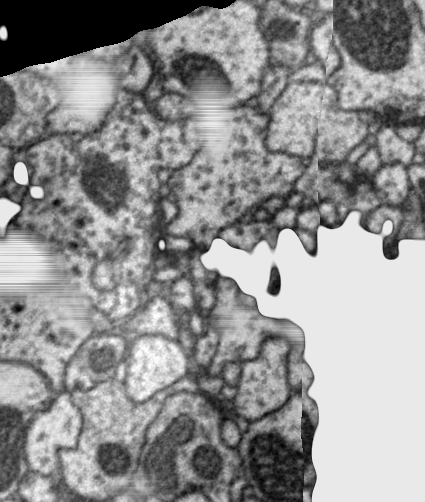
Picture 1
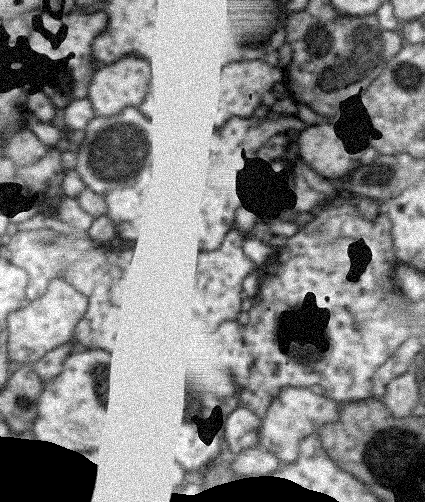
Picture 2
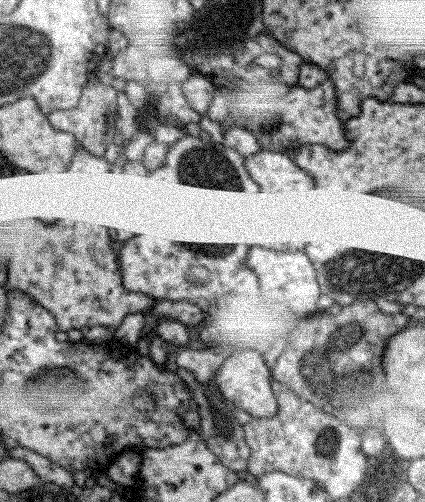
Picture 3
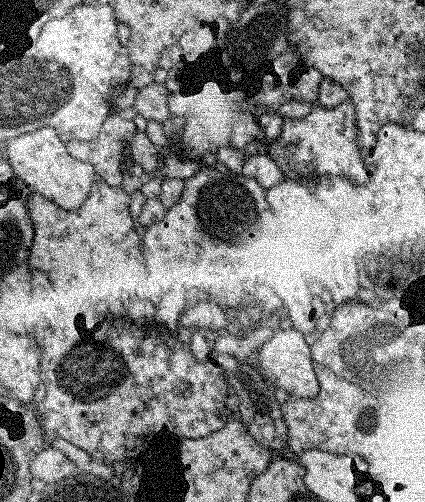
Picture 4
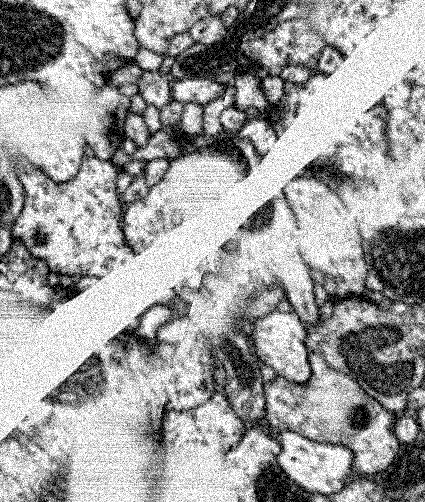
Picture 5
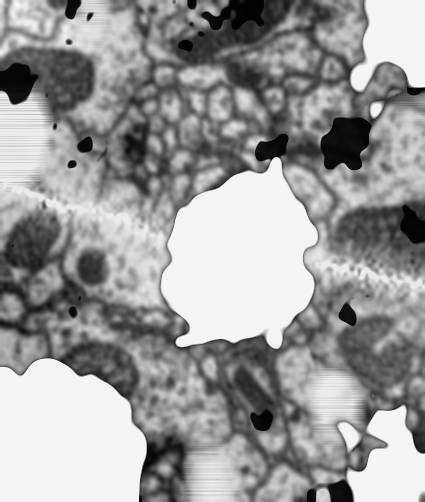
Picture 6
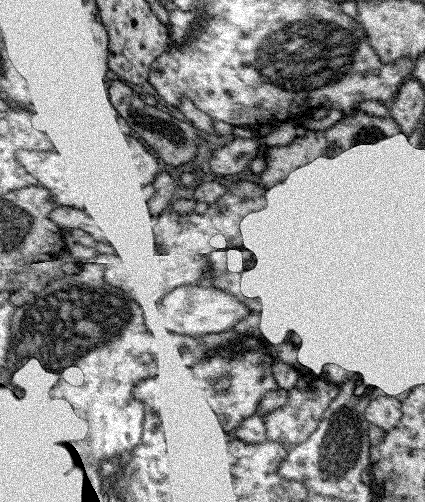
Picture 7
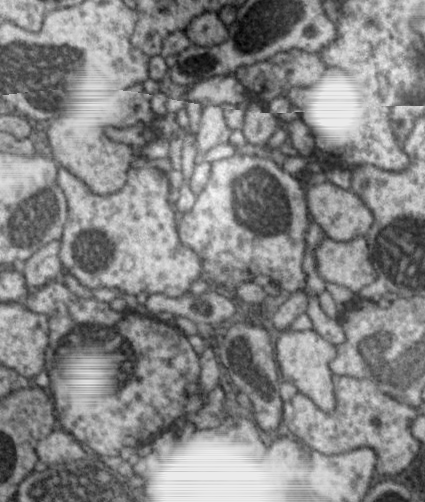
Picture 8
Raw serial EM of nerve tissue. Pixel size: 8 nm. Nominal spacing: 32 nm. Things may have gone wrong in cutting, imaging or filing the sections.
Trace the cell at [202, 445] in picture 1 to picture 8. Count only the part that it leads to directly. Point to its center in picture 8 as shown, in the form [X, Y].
[400, 348]

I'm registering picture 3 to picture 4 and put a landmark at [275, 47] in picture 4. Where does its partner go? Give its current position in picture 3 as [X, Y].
[254, 28]

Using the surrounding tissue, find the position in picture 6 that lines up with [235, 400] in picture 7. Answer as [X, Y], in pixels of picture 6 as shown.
[329, 100]

